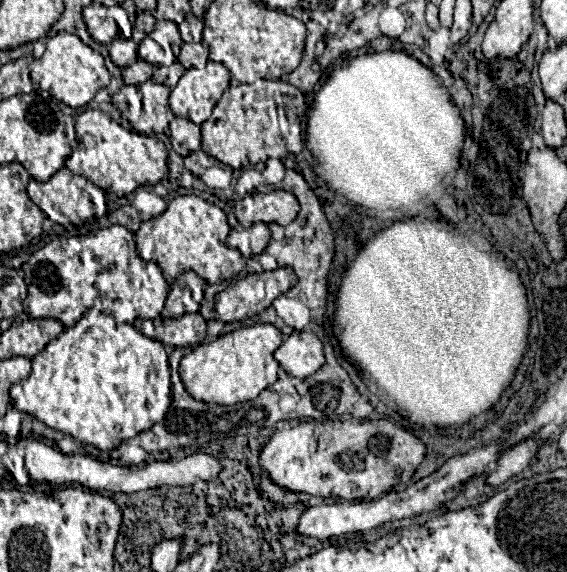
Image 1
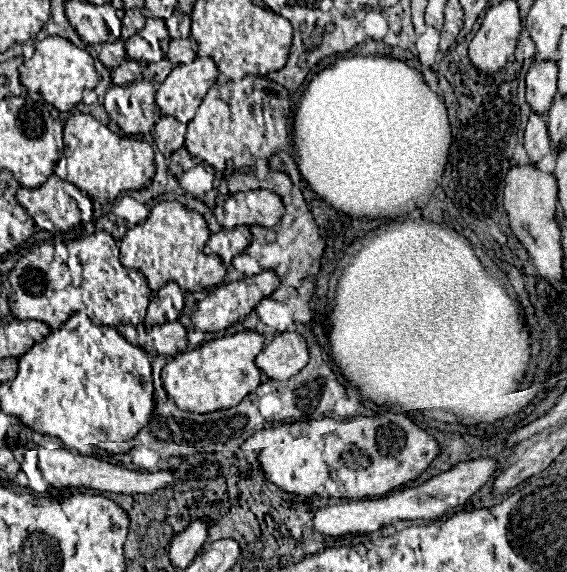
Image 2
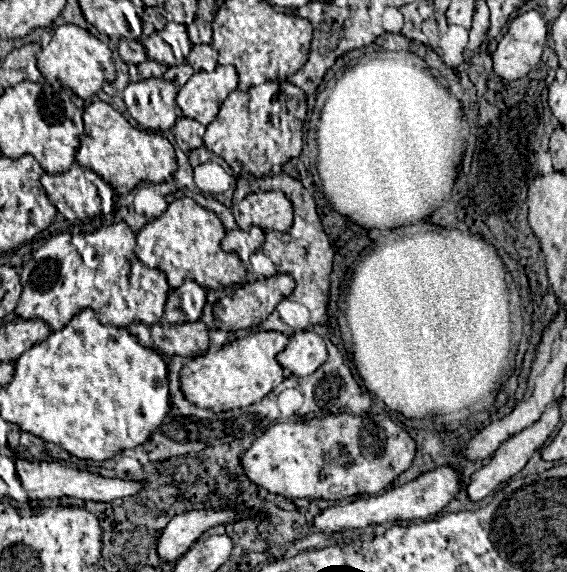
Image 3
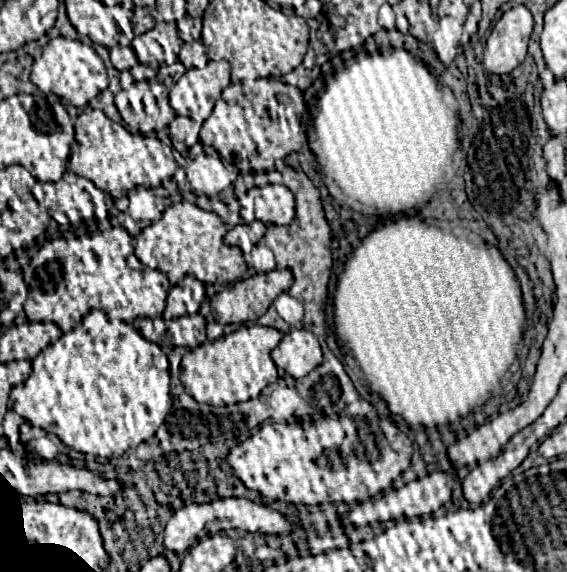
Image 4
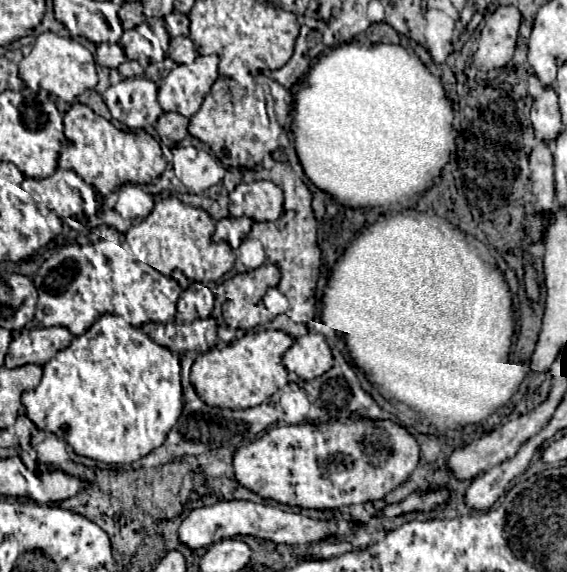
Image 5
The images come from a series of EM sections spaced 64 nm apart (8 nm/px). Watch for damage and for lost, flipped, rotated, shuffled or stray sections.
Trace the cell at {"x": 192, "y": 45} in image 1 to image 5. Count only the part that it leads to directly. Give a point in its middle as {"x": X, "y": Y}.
{"x": 182, "y": 50}

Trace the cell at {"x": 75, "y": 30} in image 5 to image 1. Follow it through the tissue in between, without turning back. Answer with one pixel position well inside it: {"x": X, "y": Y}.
{"x": 105, "y": 23}

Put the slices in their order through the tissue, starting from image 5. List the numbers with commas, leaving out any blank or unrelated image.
5, 4, 3, 2, 1

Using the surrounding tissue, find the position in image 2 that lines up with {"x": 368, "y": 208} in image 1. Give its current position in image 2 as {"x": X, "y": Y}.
{"x": 357, "y": 208}

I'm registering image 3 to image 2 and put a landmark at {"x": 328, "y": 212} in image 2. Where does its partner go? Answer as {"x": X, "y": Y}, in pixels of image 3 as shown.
{"x": 337, "y": 221}

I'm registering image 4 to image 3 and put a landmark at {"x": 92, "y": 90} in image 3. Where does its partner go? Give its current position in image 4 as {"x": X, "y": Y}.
{"x": 84, "y": 99}

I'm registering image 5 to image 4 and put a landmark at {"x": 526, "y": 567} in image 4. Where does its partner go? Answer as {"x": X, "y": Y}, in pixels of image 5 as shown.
{"x": 537, "y": 571}

